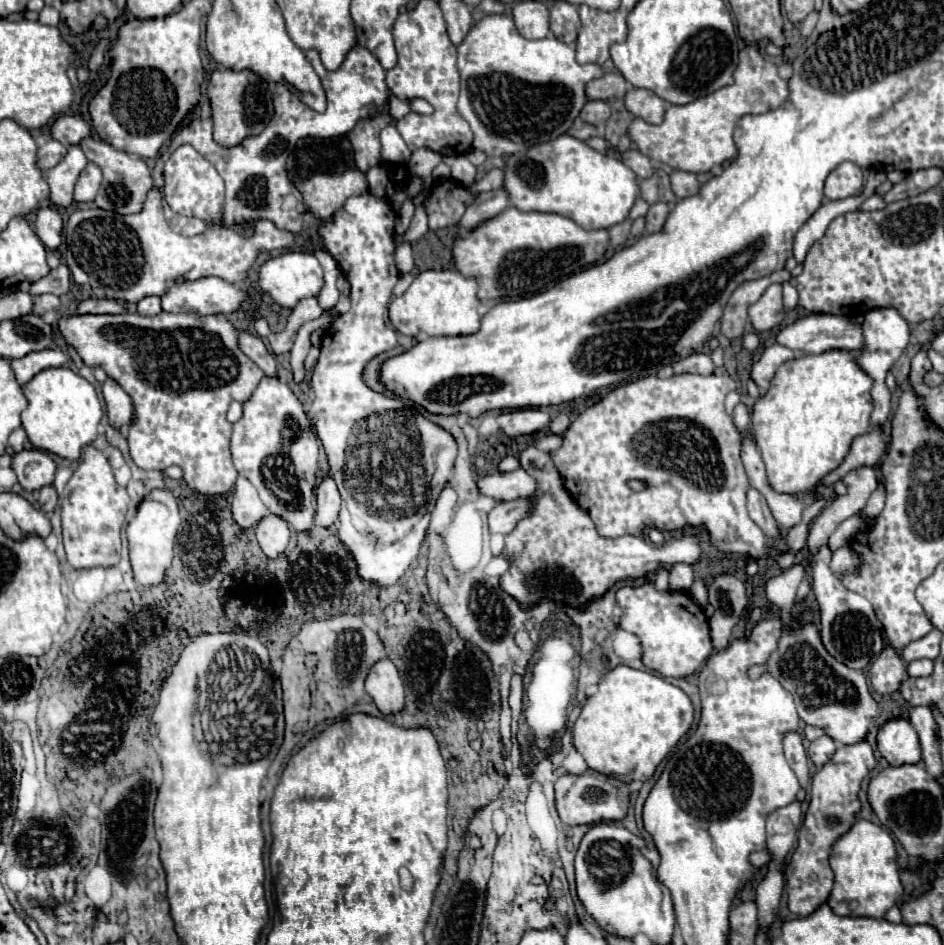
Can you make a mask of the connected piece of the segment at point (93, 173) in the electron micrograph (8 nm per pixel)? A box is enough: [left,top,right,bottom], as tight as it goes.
[74,163,102,203]

